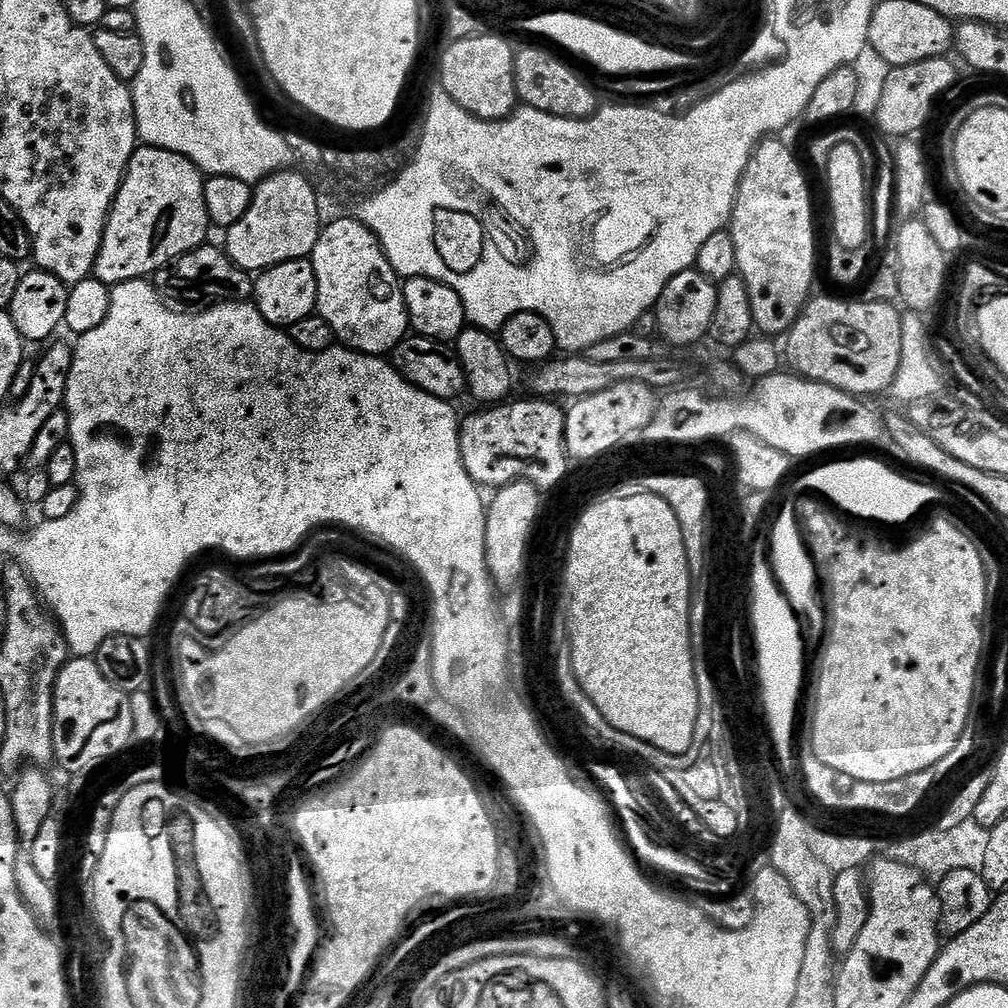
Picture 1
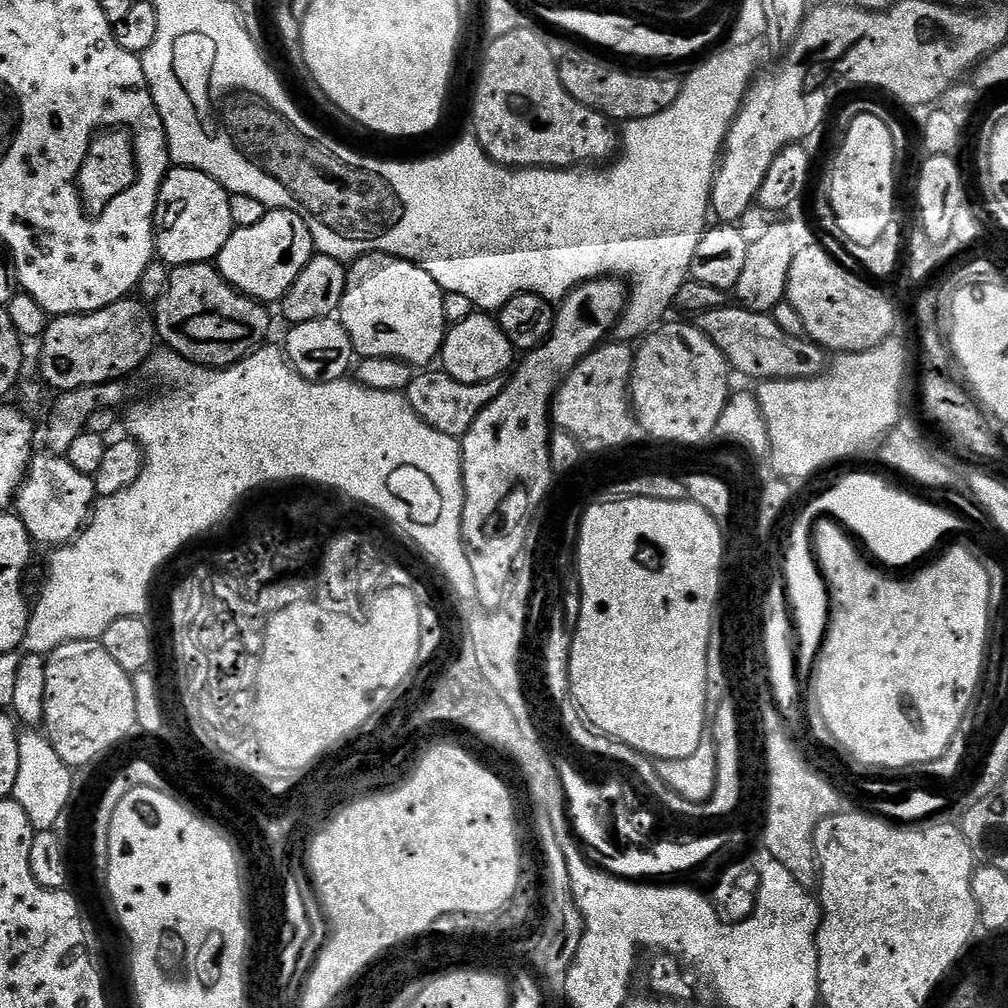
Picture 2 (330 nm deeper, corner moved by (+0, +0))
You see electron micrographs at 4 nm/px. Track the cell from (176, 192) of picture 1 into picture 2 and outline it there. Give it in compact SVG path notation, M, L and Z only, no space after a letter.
M169 167L158 190L154 230L156 256L164 259L168 266L180 268L184 264L215 261L234 231L230 218L230 193L217 180L210 178L210 174L202 174L202 170Z

